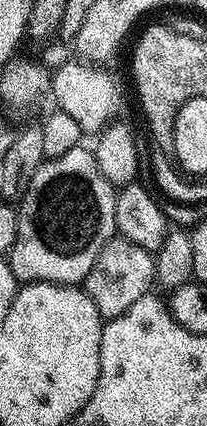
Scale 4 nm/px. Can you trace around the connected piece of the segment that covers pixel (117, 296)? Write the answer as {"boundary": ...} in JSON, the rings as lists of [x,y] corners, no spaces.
{"boundary":[[[120,235],[113,236],[103,251],[99,251],[95,263],[91,263],[91,271],[87,271],[83,288],[91,303],[95,303],[101,318],[123,315],[123,311],[127,311],[135,299],[154,288],[153,258],[154,254],[150,250],[139,247],[139,243],[131,243]]]}

